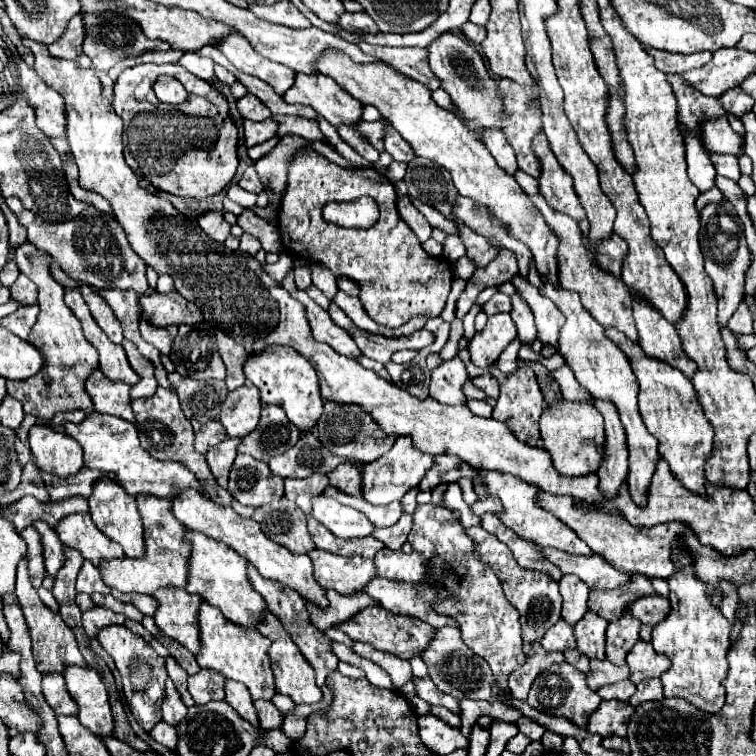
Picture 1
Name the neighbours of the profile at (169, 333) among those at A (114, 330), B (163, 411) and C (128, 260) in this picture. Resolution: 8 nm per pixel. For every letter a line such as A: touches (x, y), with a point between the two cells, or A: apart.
A: apart
B: apart
C: apart

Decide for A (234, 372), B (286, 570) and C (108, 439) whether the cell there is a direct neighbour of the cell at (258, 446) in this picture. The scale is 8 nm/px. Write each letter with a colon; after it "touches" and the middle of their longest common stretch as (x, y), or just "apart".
A: apart
B: apart
C: apart

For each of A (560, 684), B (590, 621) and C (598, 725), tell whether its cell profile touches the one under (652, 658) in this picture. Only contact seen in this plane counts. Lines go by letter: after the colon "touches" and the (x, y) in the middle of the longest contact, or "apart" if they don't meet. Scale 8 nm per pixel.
A: apart
B: apart
C: apart

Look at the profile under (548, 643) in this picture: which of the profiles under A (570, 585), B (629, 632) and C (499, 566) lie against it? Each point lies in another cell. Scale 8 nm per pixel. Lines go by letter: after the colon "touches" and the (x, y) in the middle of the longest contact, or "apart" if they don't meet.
A: touches (567, 622)
B: apart
C: touches (549, 628)

